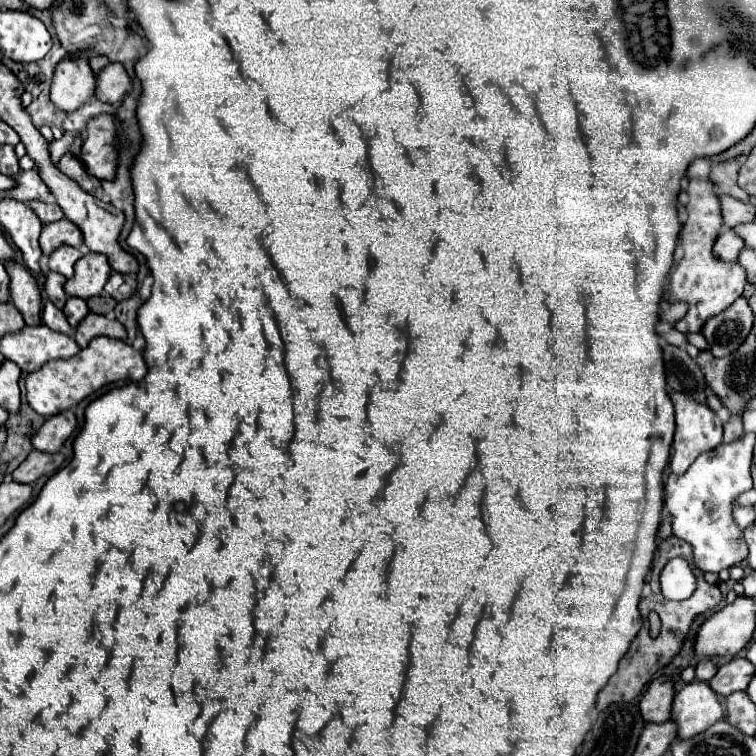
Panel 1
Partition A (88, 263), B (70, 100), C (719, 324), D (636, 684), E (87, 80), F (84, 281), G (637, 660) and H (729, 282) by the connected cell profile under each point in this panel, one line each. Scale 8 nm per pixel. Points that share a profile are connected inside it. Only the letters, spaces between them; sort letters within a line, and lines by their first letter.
A F
B E
C
D G
H

